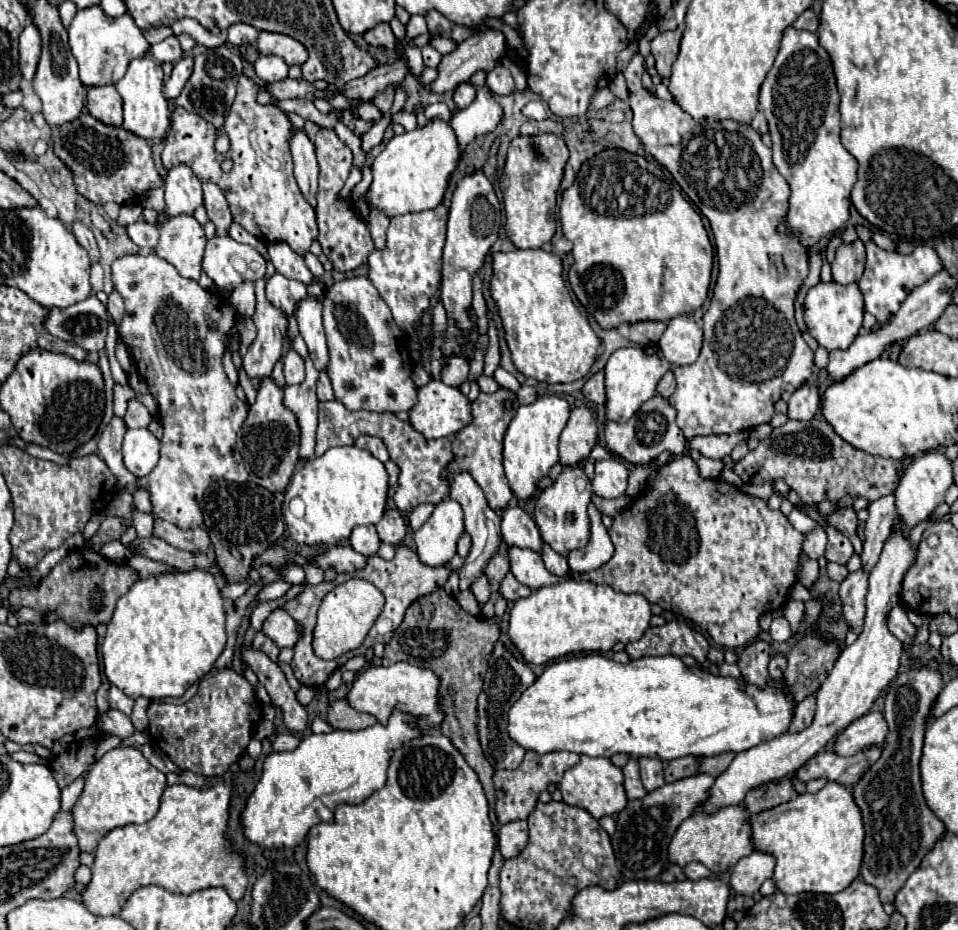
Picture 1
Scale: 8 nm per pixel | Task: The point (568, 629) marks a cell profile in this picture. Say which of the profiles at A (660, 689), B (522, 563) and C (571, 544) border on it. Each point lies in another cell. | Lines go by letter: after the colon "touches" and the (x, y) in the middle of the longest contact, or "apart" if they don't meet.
A: touches (566, 656)
B: touches (551, 584)
C: apart

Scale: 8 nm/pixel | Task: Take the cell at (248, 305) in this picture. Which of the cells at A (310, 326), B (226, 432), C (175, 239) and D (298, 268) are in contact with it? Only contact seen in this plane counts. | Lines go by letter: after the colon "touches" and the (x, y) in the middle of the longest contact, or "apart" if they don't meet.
A: apart
B: touches (232, 306)
C: apart
D: apart

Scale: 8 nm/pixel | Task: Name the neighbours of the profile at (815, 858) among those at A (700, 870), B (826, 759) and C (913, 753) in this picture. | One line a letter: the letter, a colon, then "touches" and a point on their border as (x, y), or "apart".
A: apart
B: touches (839, 783)
C: touches (863, 830)

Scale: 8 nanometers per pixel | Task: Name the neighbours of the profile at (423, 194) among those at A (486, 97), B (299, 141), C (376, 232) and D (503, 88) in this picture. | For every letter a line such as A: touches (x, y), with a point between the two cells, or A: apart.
A: touches (454, 137)
B: apart
C: touches (382, 212)
D: apart

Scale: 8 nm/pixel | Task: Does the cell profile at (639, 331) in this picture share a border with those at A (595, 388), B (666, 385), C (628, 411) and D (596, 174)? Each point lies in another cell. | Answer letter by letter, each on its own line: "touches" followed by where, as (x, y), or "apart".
A: apart
B: apart
C: touches (645, 346)
D: touches (649, 320)

